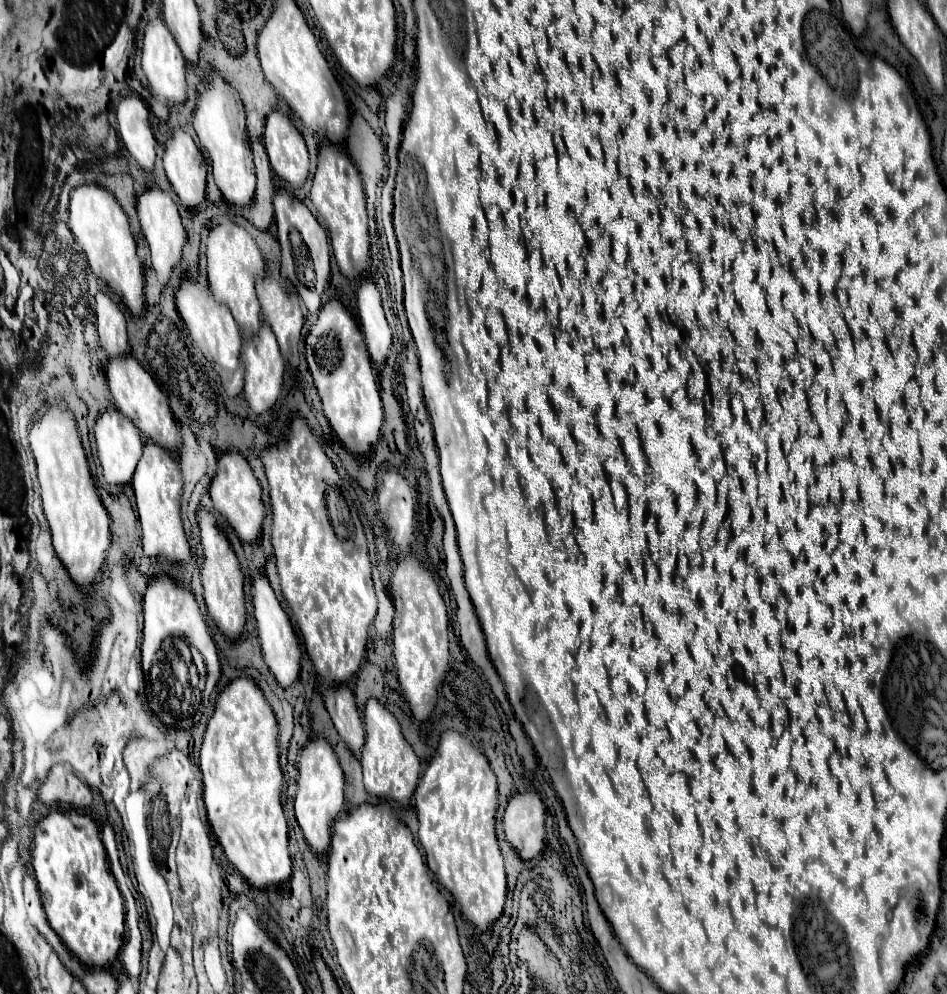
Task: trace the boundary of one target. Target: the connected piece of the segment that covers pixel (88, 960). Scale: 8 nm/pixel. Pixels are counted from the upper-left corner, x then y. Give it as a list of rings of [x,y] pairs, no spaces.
[[[50,811],[36,827],[32,865],[48,923],[88,967],[108,967],[124,943],[124,899],[108,867],[96,823],[76,811]]]

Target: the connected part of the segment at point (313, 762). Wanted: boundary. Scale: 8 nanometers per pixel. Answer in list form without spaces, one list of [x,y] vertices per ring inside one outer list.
[[[320,737],[308,741],[308,745],[302,749],[302,753],[298,757],[296,767],[298,767],[298,793],[294,797],[296,821],[304,833],[310,849],[318,855],[324,855],[330,849],[332,823],[344,807],[344,773],[340,769],[340,763],[338,763],[332,747]]]

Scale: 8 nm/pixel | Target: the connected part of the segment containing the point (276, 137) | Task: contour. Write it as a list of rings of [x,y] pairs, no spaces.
[[[282,111],[270,113],[264,131],[264,147],[272,171],[292,189],[300,189],[310,169],[308,149],[298,129]]]

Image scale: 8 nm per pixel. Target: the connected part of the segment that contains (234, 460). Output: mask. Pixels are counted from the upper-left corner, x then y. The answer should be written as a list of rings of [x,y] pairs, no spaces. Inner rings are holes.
[[[236,451],[224,453],[218,459],[218,471],[216,471],[216,477],[212,479],[212,485],[210,485],[210,497],[212,497],[214,509],[220,511],[220,515],[230,523],[230,527],[236,531],[236,535],[244,543],[252,543],[260,535],[262,521],[264,521],[264,505],[262,505],[260,495],[262,495],[260,483],[254,477],[246,459]]]

